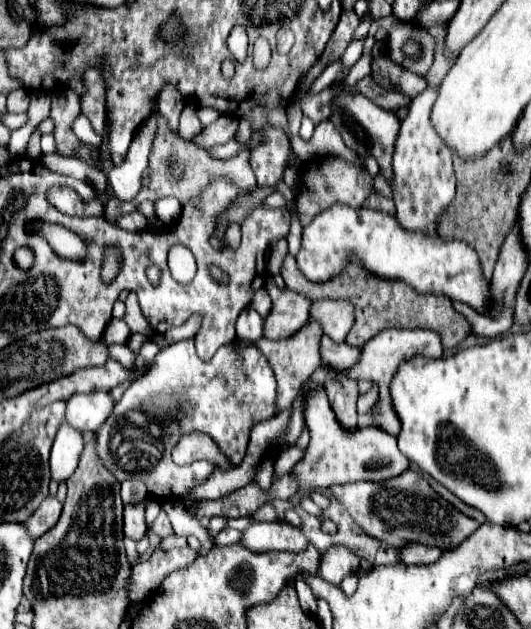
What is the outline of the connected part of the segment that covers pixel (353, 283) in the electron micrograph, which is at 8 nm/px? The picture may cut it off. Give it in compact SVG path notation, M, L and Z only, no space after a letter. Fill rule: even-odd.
M288 255L282 265L282 277L286 281L286 287L292 291L302 293L312 301L316 299L348 299L354 305L354 327L350 329L346 341L354 347L362 347L368 339L378 335L384 329L432 329L440 335L442 347L450 349L456 347L460 341L464 341L470 335L470 325L462 313L458 313L452 307L452 299L440 297L440 295L422 295L412 291L406 283L394 281L394 279L380 279L374 277L372 281L368 279L370 275L364 273L356 263L348 267L340 277L326 281L326 283L312 283L300 275L300 269L296 267L296 259ZM372 283L372 291L368 291L368 285Z

